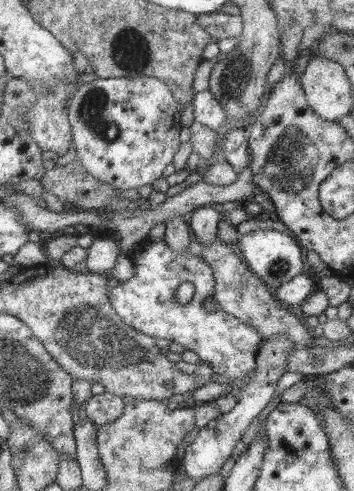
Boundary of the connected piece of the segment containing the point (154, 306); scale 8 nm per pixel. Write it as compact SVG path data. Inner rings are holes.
M147 239L140 242L126 257L135 263L135 273L126 281L112 284L111 306L133 328L161 342L180 343L186 350L198 354L200 363L208 363L215 374L226 379L244 379L258 365L258 353L263 337L253 327L231 313L207 310L206 300L215 292L212 268L187 249L183 253L172 250L166 240ZM184 282L194 284L193 298L182 304L176 298L178 287Z

